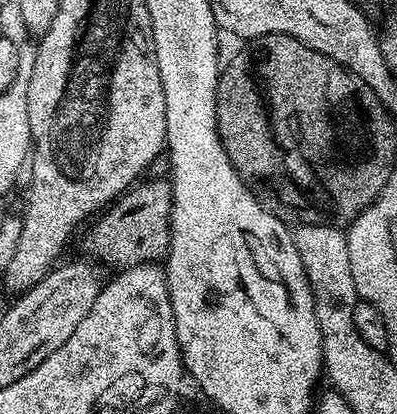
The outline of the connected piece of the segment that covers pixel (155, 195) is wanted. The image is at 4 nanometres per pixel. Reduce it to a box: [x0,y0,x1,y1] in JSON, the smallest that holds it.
[87,179,171,269]

